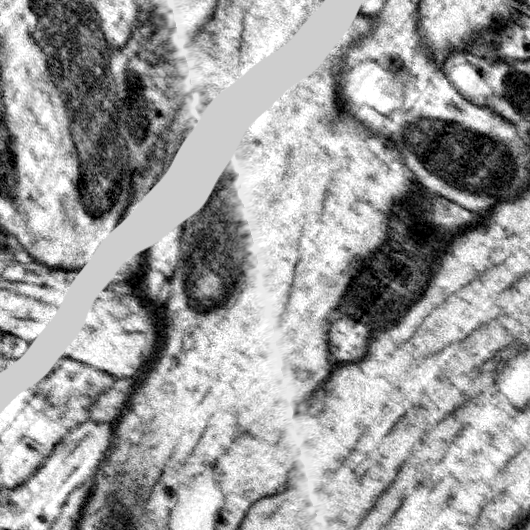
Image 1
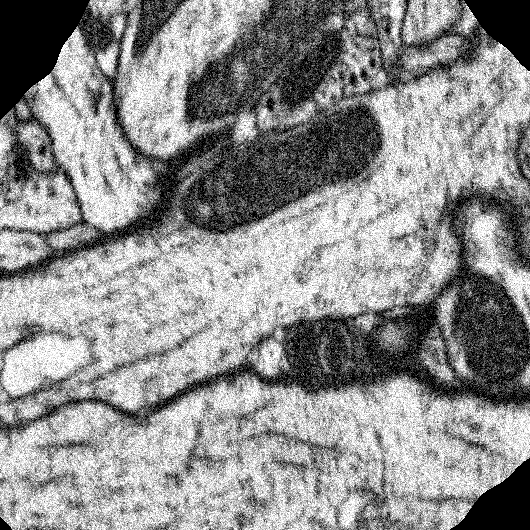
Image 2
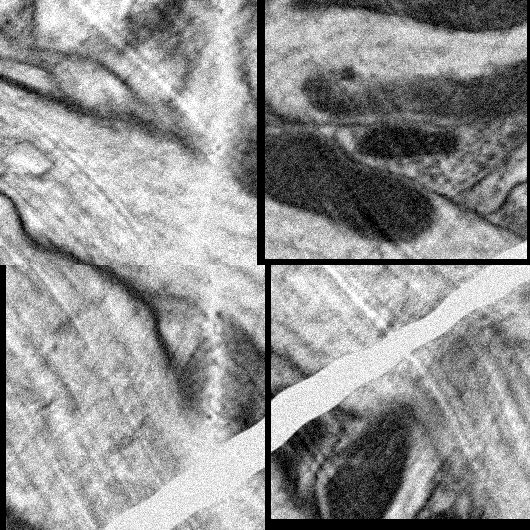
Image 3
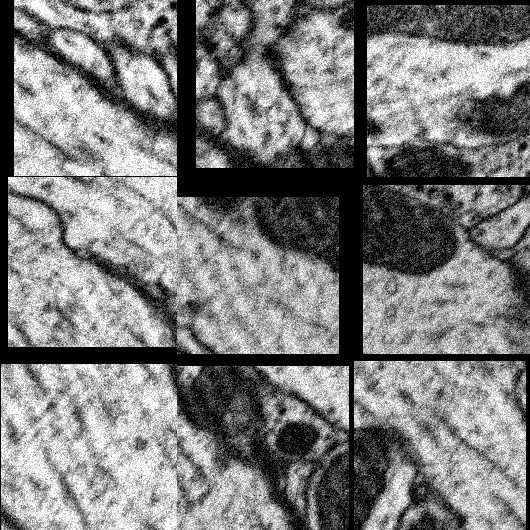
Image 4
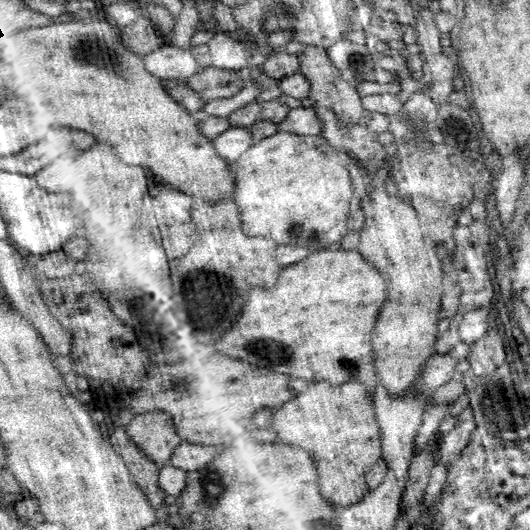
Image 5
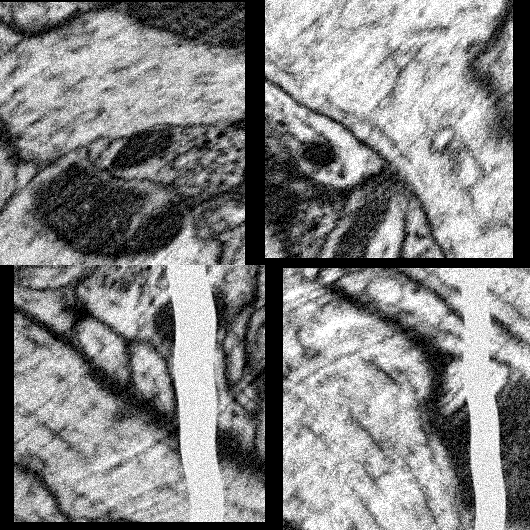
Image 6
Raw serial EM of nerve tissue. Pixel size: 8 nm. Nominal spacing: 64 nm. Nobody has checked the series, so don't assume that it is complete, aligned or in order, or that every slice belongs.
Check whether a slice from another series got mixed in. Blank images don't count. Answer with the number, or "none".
5

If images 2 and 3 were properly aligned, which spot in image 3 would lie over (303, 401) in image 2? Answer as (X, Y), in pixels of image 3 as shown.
(173, 391)

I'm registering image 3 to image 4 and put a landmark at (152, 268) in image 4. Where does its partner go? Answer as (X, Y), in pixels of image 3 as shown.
(117, 261)

